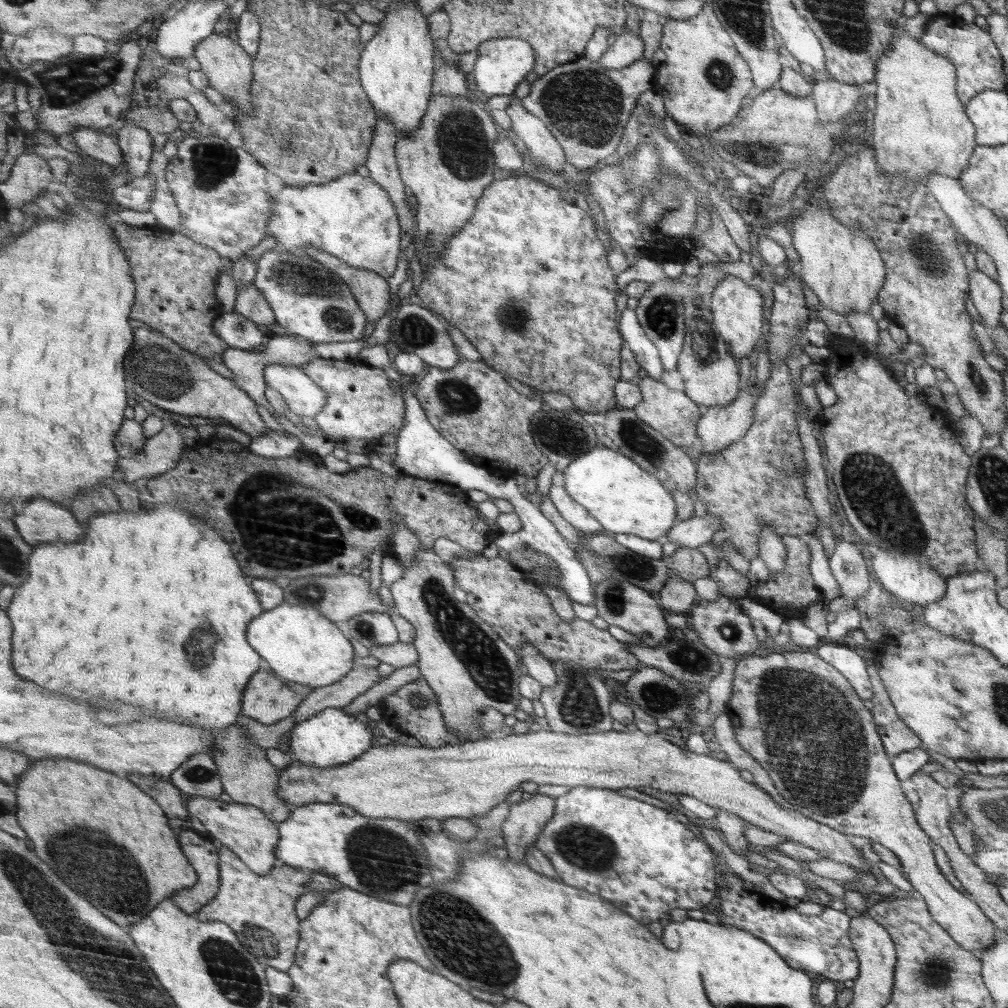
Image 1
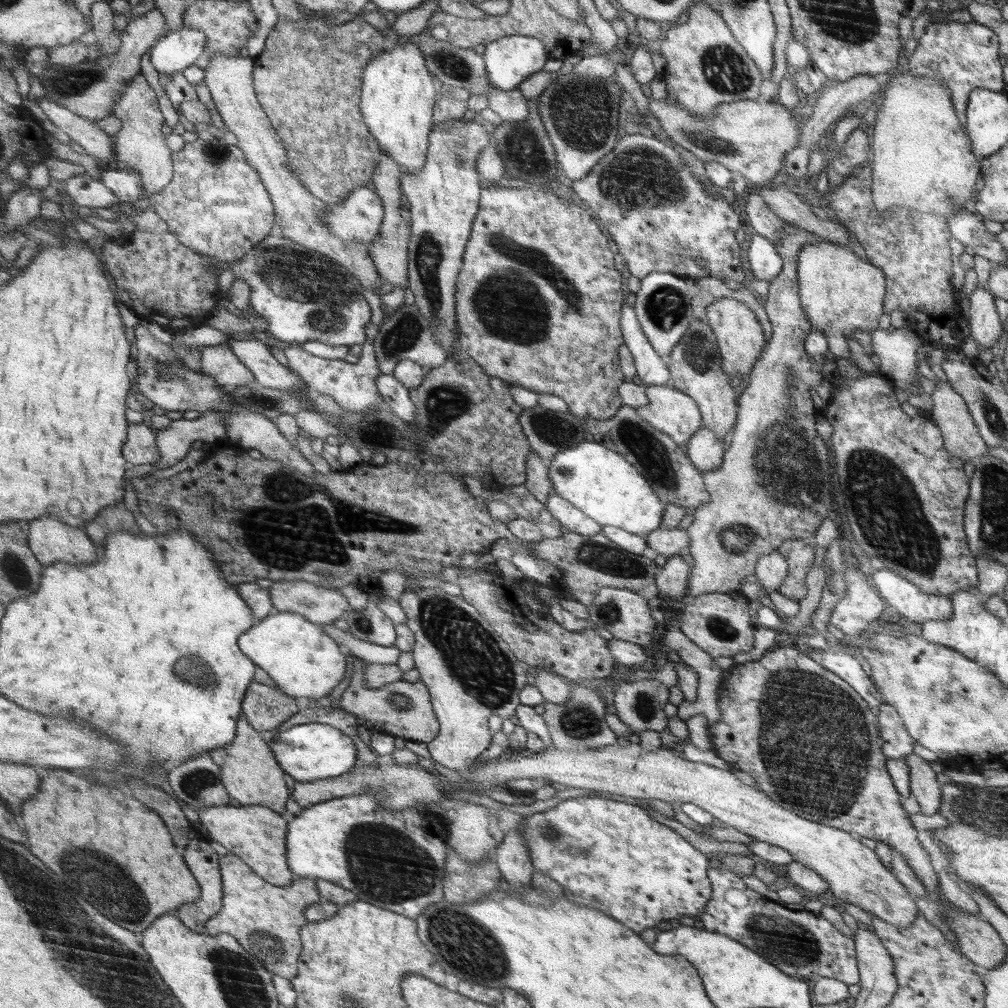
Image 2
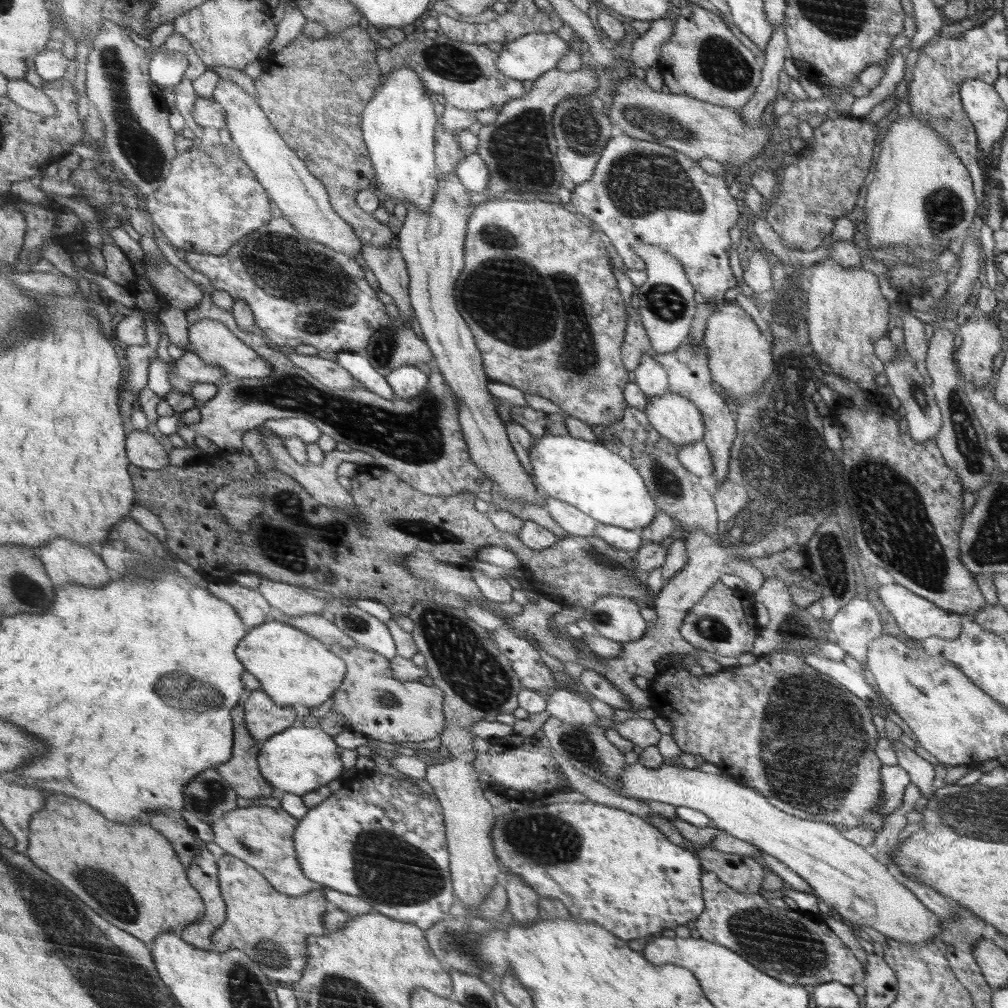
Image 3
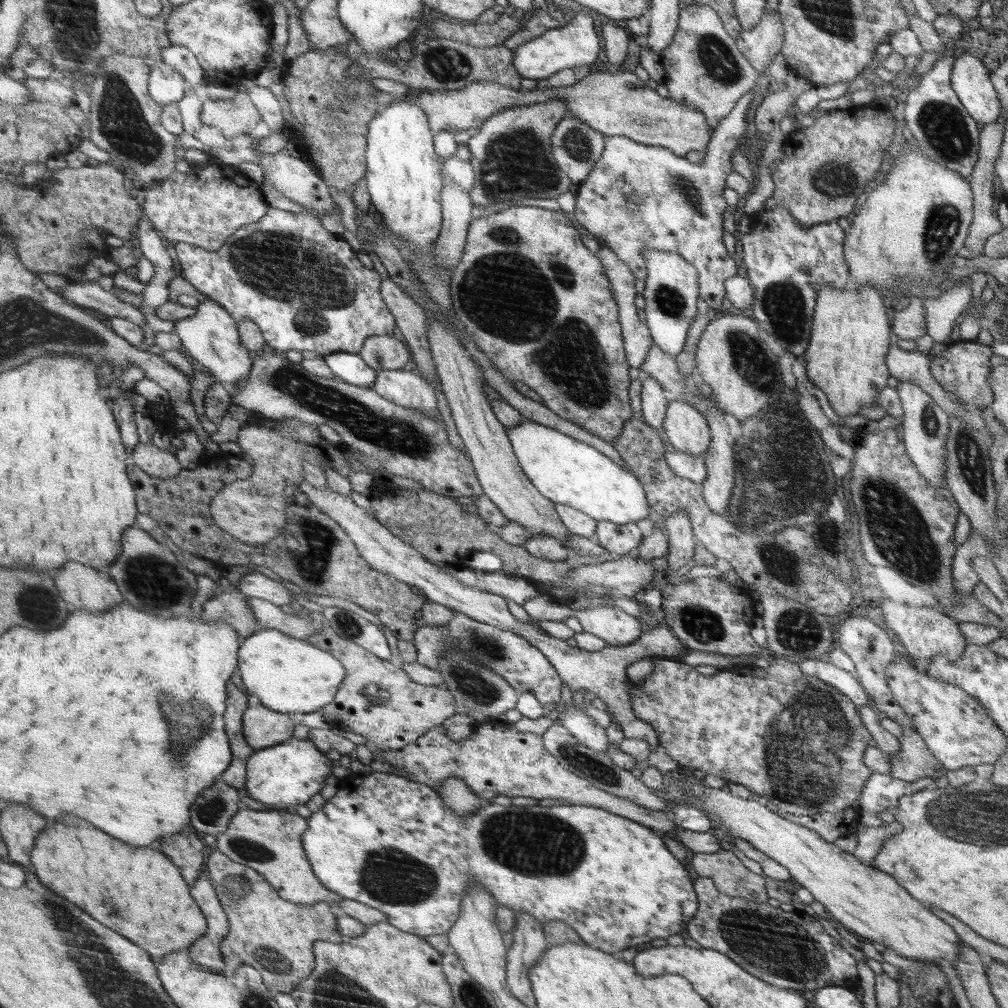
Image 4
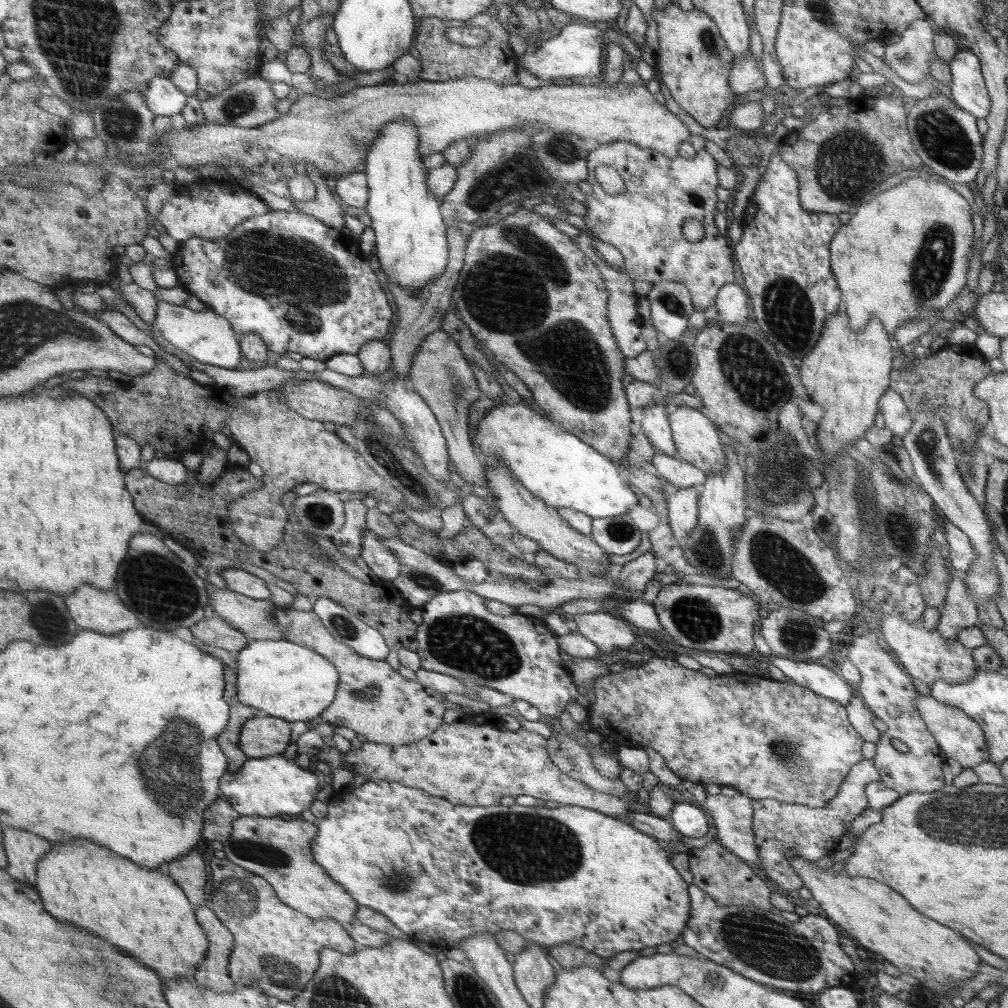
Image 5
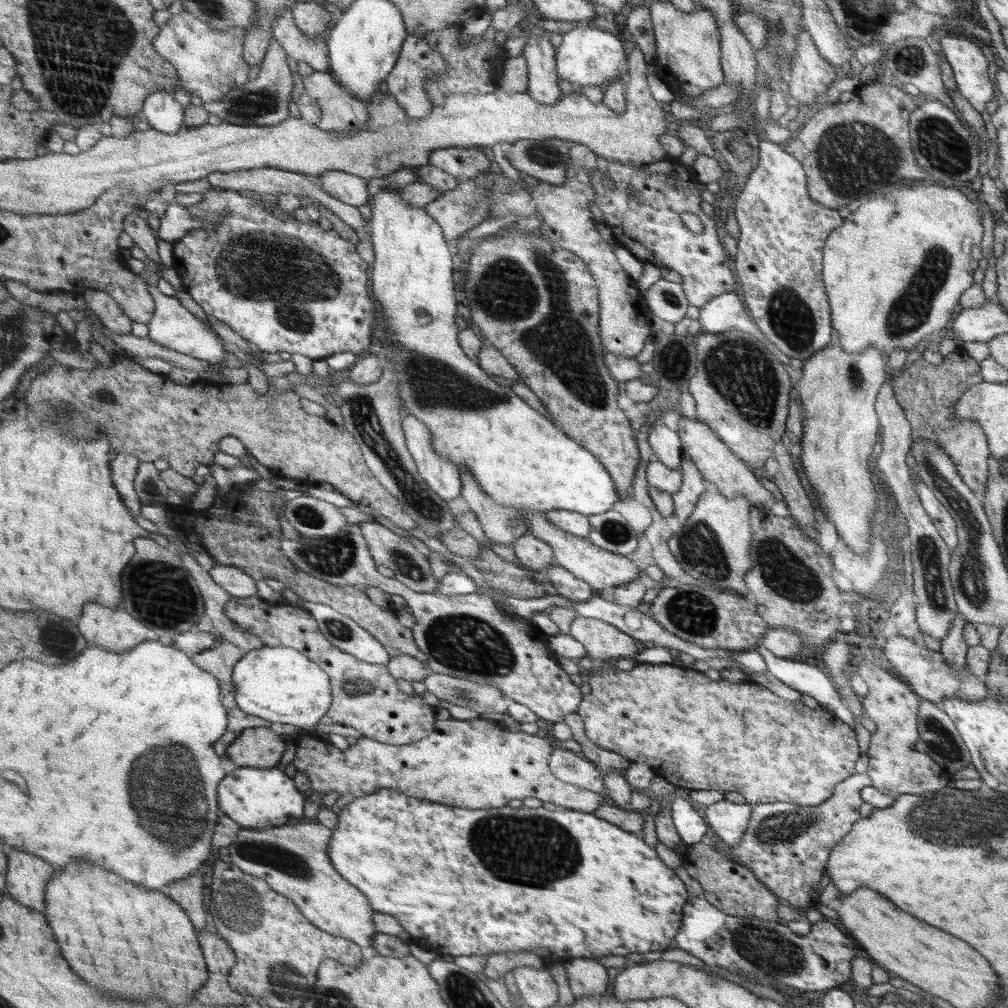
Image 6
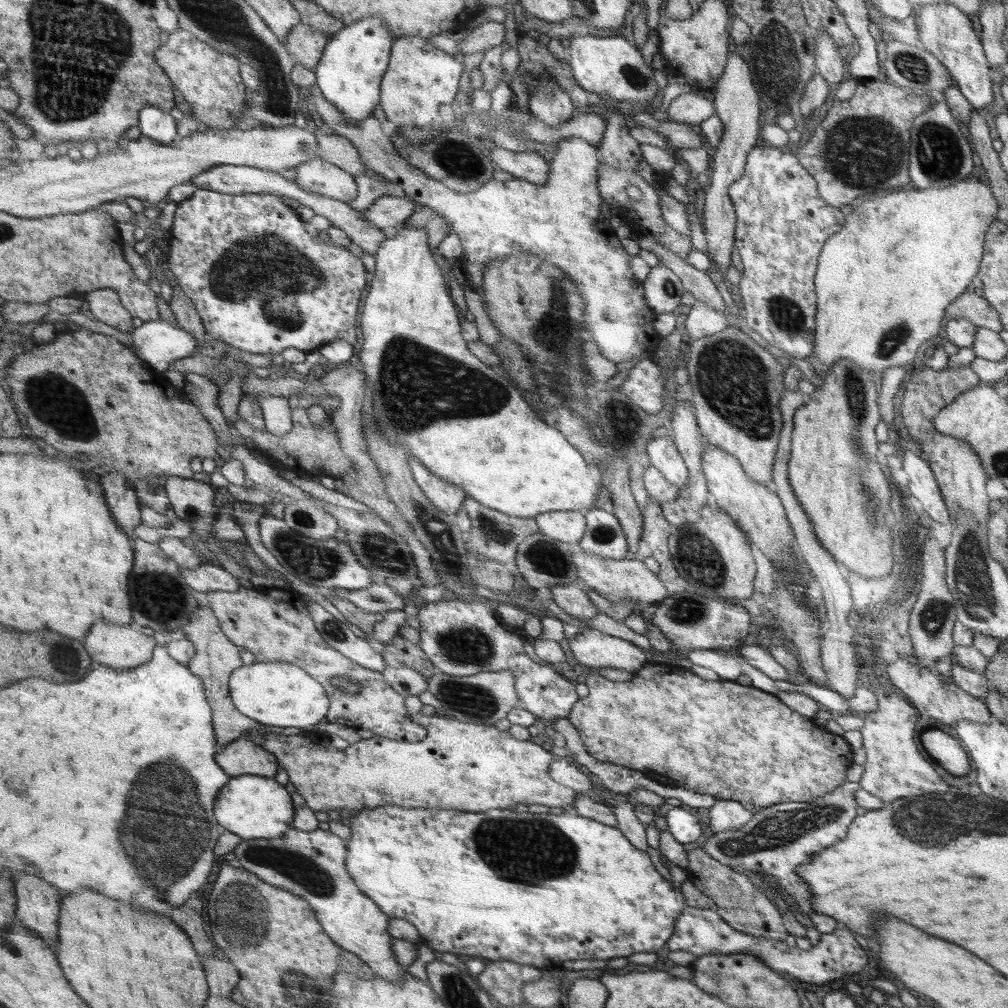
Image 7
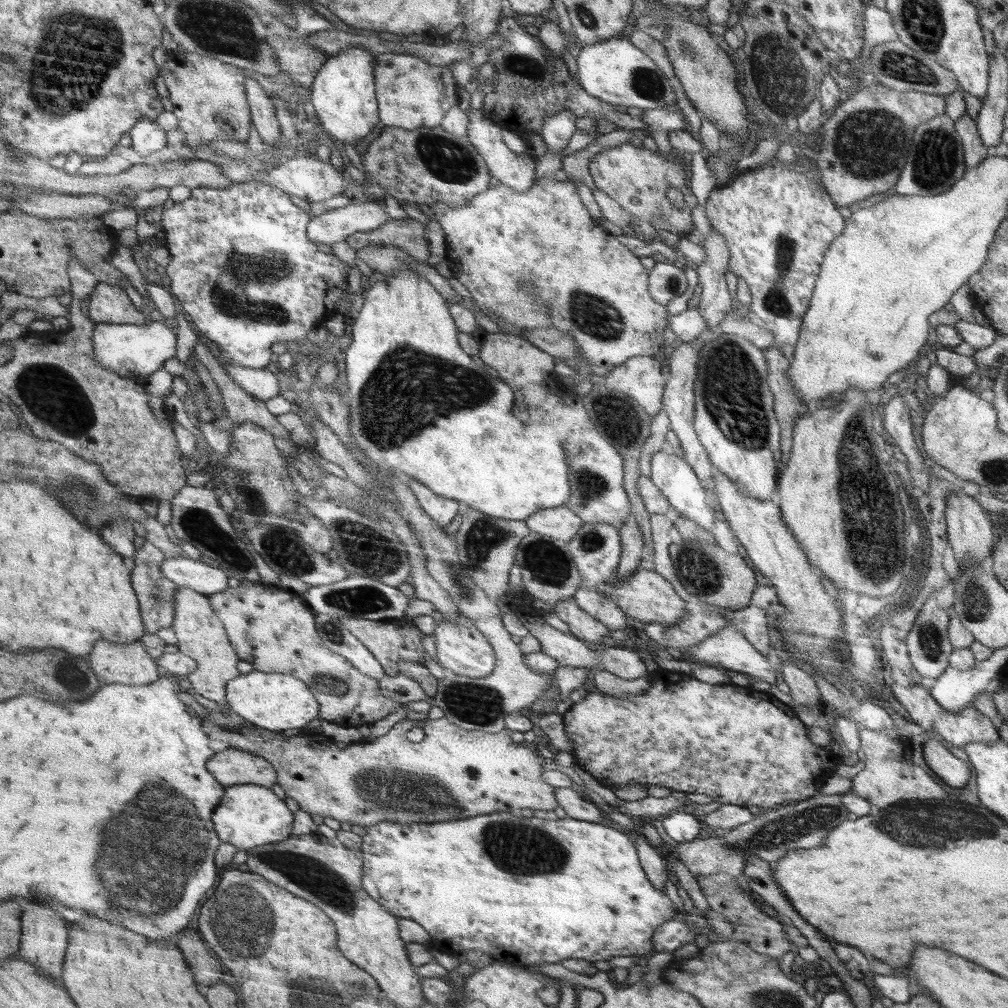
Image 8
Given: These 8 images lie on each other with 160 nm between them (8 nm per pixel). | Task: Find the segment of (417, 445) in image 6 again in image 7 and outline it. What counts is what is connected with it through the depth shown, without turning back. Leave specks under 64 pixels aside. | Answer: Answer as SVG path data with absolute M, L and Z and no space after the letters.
M411 455L408 462L416 484L424 496L437 506L438 510L454 516L462 510L464 499L467 497L462 488L432 474L417 458Z

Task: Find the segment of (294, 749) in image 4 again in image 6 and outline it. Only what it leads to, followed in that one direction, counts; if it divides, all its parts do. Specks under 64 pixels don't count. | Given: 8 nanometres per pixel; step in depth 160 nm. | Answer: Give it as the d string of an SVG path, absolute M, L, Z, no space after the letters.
M242 767L224 778L224 786L220 786L219 810L235 820L241 828L270 828L284 826L291 822L284 816L302 818L304 796L296 790L293 780L290 780L279 768Z

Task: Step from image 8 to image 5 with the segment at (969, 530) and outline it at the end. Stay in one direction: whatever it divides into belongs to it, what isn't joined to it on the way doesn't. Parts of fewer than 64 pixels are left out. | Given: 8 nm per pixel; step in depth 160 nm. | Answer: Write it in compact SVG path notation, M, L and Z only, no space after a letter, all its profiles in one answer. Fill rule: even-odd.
M951 345L929 357L918 359L911 369L896 369L891 374L891 387L900 394L910 414L919 410L931 410L931 414L941 418L946 426L951 445L958 452L961 446L975 446L978 439L976 428L982 428L988 422L987 402L976 398L975 386L990 374L990 366L978 358L978 354L970 345ZM958 370L960 372L958 372ZM960 374L960 376L952 376ZM970 374L978 374L978 378L968 378ZM966 376L966 378L964 378Z

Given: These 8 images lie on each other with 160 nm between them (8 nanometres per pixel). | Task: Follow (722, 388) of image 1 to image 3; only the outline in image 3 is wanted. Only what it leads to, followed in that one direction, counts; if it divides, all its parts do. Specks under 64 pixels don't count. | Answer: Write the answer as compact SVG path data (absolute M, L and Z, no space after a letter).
M684 342L678 349L660 354L654 352L651 355L660 366L667 371L670 378L670 391L689 398L702 411L706 419L706 432L704 433L704 443L707 444L708 450L711 451L711 458L714 460L713 478L716 484L723 484L727 480L728 474L728 458L731 458L732 440L736 438L736 426L734 420L730 416L730 410L724 402L724 398L720 393L714 391L712 387L712 375L708 366L708 355L705 344L694 344L693 347L689 343Z

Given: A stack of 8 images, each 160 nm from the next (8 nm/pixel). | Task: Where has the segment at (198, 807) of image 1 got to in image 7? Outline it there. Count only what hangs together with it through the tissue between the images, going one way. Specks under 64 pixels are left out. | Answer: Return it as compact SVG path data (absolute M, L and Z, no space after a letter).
M288 830L278 838L242 840L234 849L242 869L255 874L272 886L292 891L308 901L327 934L332 934L344 950L352 950L363 959L375 976L388 982L403 978L400 962L393 953L393 938L388 932L390 916L357 886L347 869L348 846L330 830Z

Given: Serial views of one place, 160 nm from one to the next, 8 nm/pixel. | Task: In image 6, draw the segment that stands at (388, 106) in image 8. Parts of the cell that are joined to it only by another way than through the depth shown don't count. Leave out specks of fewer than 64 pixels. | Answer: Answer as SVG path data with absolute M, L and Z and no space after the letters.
M408 35L403 42L403 48L399 52L399 60L396 61L395 68L386 78L388 92L403 107L408 118L416 121L428 116L433 104L428 99L424 83L426 80L438 80L439 74L444 74L447 70L447 60L430 46L423 37L418 35Z

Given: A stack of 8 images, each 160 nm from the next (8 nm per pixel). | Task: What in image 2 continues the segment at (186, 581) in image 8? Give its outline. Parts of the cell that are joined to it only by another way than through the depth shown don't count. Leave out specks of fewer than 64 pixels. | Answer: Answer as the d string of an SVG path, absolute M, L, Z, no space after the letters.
M276 582L269 588L269 595L276 611L295 612L318 625L333 623L350 610L339 589L310 582Z

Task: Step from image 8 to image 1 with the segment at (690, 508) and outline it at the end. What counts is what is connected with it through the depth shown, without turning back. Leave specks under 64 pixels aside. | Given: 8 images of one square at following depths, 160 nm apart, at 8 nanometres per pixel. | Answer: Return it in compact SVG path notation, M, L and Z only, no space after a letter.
M624 307L623 317L620 318L620 330L624 342L627 342L627 347L636 355L639 365L646 370L647 376L661 379L665 370L659 349L648 338L634 310Z

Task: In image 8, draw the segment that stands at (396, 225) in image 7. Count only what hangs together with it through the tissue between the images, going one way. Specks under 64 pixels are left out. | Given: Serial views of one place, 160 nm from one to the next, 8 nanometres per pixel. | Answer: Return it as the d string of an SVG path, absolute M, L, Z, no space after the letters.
M385 200L360 203L353 202L344 208L337 208L313 217L307 226L307 236L314 244L334 244L358 232L370 232L385 226L390 220L384 211Z

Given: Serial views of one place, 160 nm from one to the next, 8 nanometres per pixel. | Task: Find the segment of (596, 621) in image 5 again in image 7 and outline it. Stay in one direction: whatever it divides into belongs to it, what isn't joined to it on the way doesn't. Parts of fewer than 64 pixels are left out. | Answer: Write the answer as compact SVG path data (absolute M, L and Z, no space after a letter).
M593 628L579 631L570 640L570 650L578 665L586 667L618 668L634 674L648 664L645 651L638 646Z

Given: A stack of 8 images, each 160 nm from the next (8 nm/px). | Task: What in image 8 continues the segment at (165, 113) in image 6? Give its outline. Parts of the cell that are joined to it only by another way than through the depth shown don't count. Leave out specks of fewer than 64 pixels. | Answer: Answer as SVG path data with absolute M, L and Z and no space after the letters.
M143 118L130 134L132 147L143 158L166 148L169 143L168 131L161 128L153 118Z

